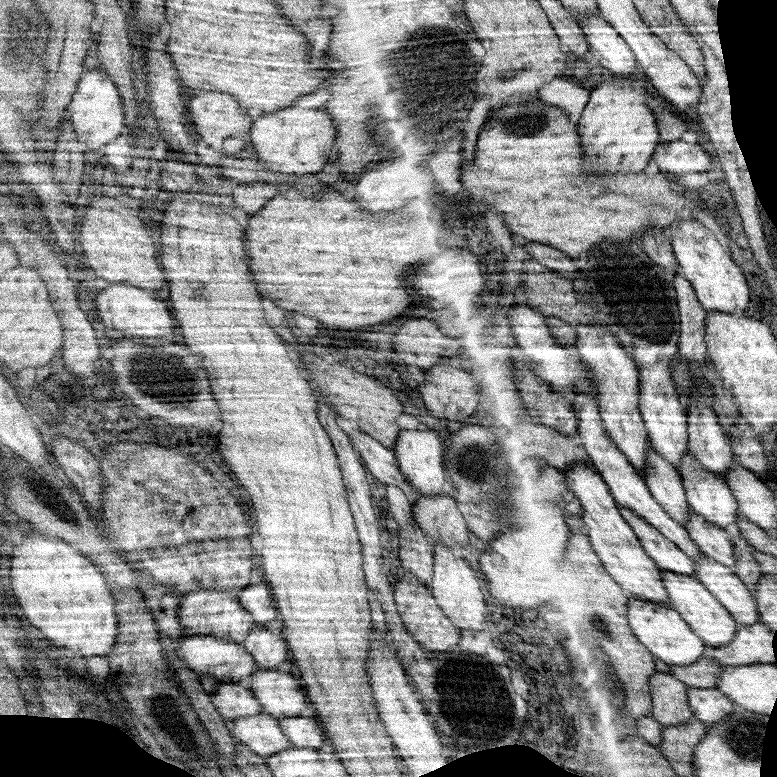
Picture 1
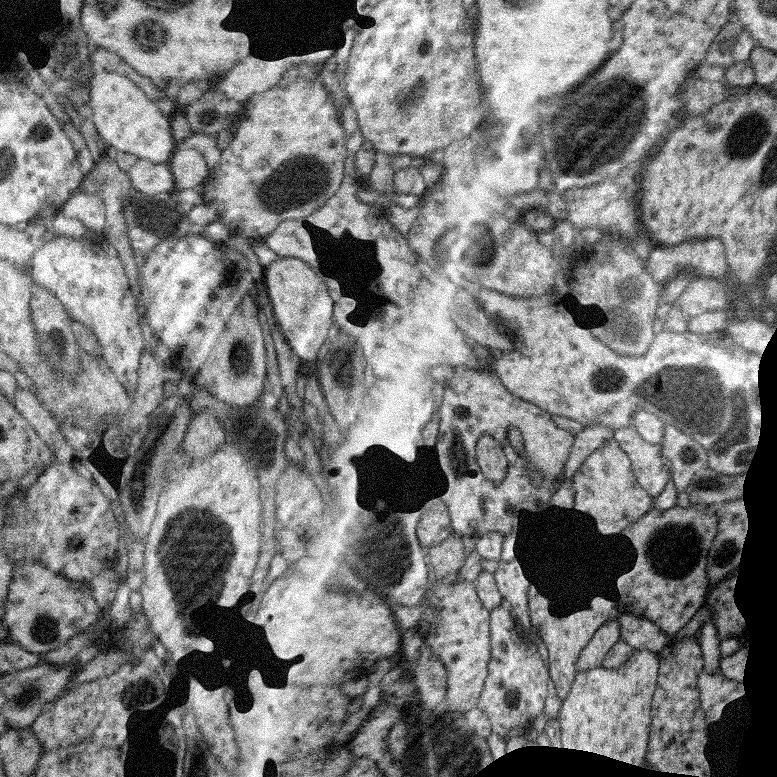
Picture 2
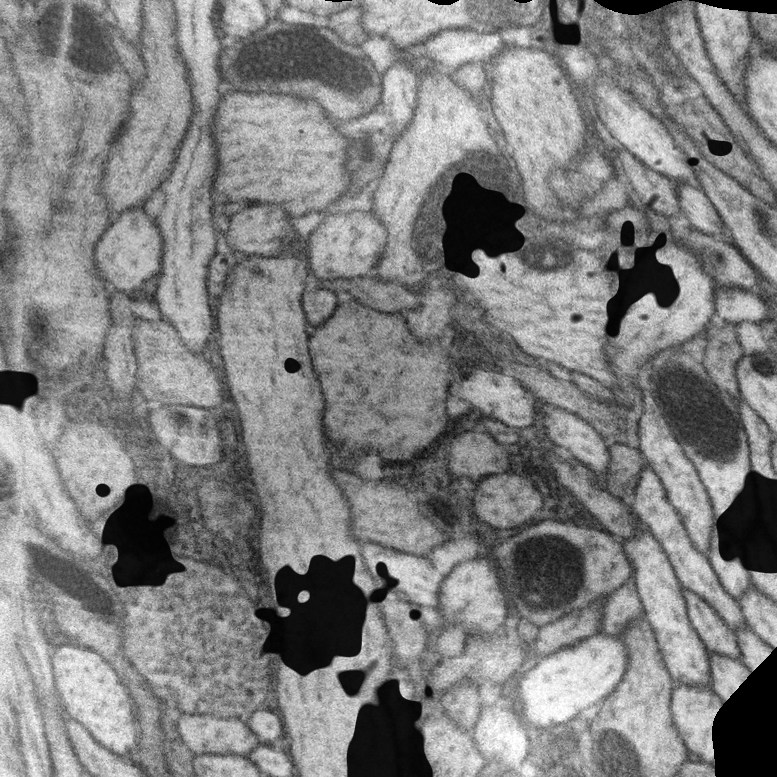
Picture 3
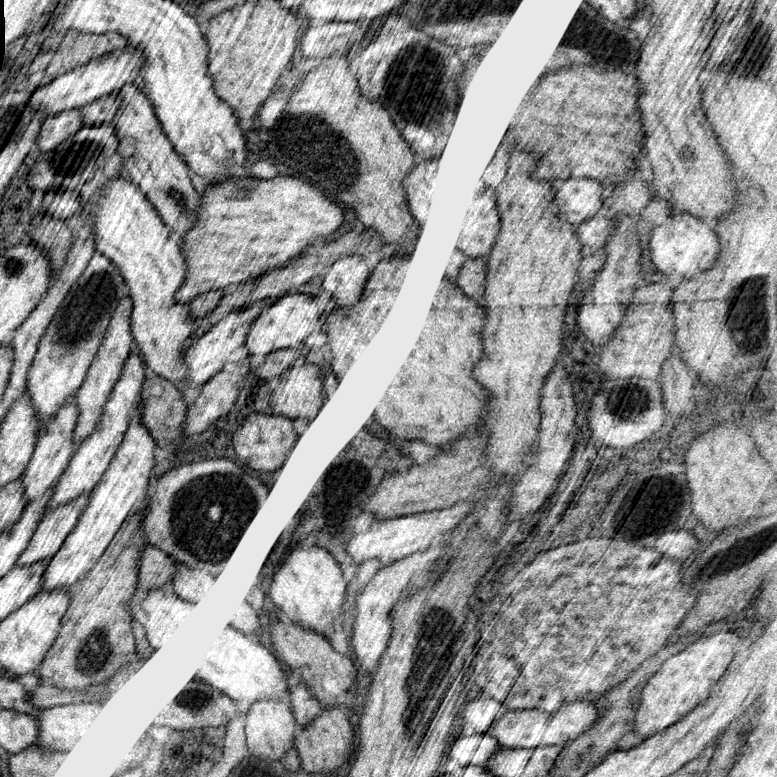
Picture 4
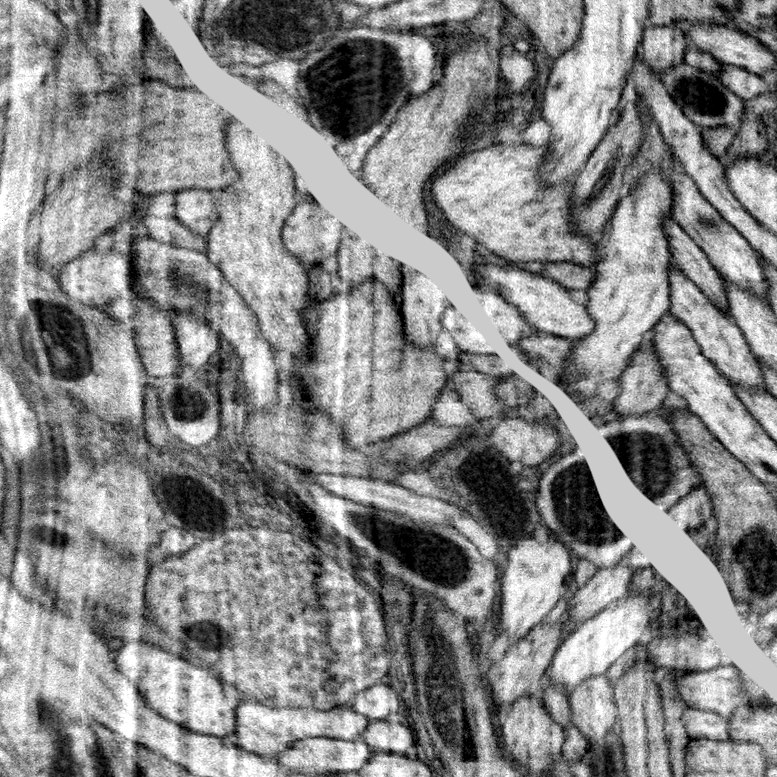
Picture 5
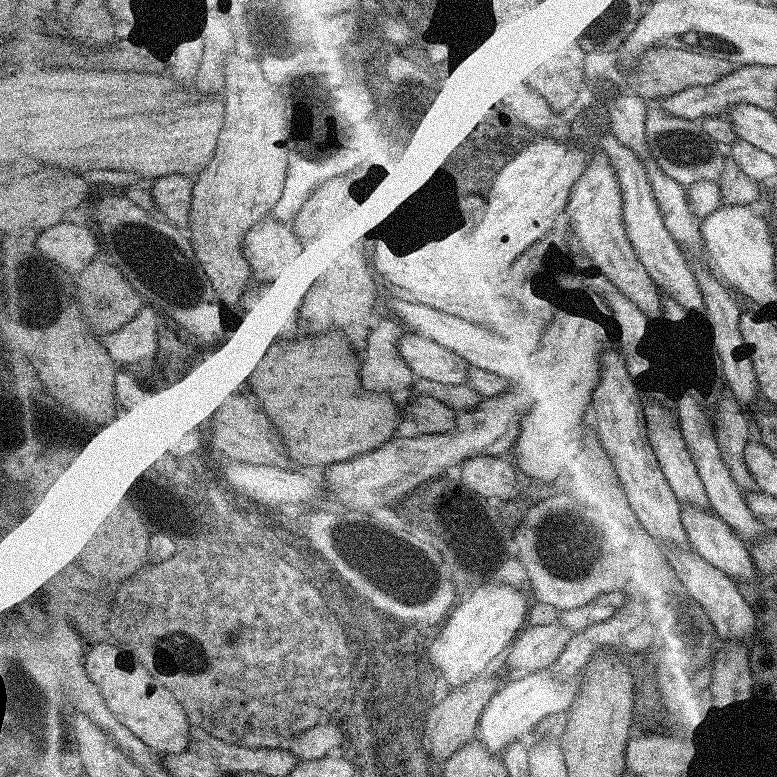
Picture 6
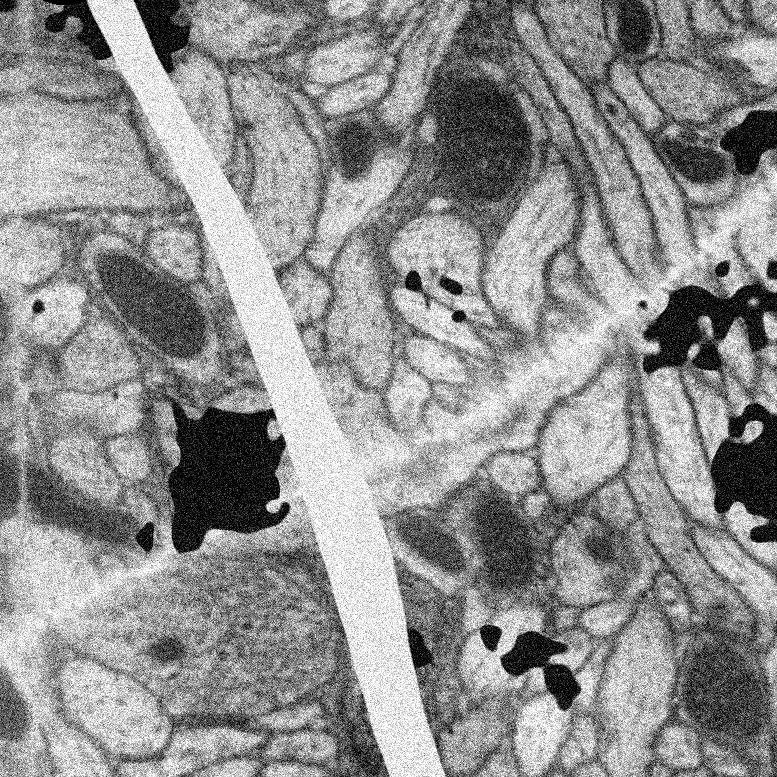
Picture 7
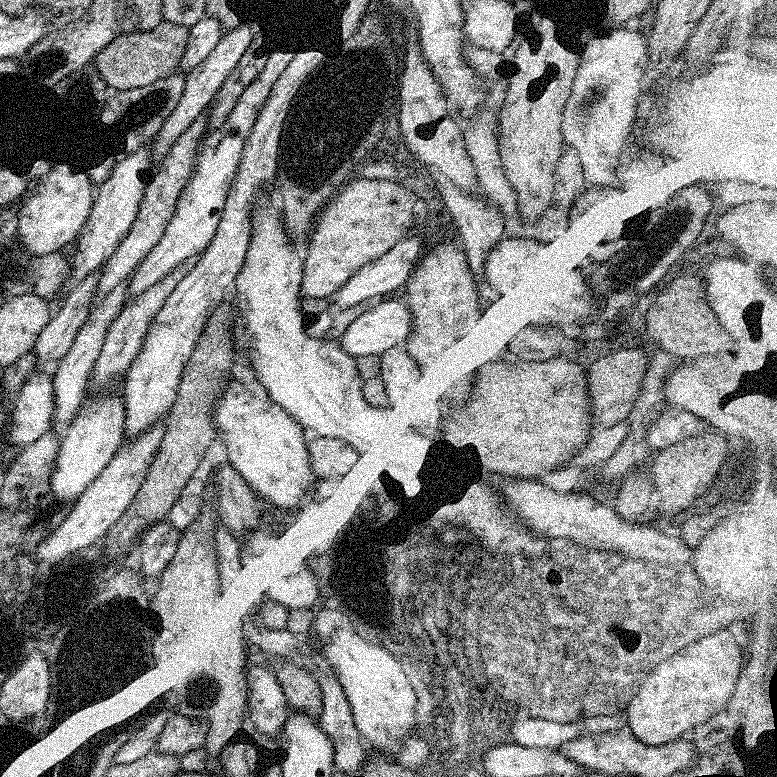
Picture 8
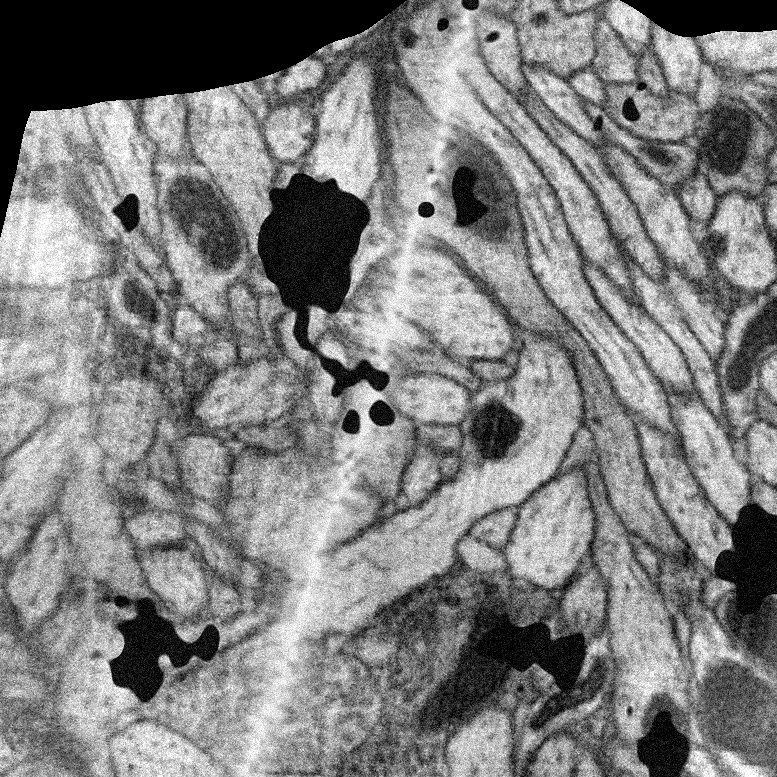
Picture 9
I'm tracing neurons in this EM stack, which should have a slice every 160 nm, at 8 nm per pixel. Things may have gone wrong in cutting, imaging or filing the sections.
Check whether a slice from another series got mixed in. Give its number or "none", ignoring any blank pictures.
2

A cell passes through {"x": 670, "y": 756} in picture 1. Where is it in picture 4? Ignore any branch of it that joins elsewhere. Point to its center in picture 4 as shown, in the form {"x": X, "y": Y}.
{"x": 31, "y": 770}

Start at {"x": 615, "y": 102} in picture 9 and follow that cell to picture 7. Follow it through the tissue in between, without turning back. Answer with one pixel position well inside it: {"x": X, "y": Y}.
{"x": 687, "y": 95}

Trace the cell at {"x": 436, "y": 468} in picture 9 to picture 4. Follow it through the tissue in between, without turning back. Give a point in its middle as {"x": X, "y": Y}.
{"x": 345, "y": 278}

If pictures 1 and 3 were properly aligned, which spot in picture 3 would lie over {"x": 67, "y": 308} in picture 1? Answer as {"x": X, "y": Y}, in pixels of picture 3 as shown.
{"x": 141, "y": 434}

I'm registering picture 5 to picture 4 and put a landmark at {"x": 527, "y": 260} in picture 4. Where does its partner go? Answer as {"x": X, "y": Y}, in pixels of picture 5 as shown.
{"x": 269, "y": 256}

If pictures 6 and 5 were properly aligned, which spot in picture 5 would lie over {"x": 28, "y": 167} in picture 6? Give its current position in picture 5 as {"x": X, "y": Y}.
{"x": 27, "y": 205}

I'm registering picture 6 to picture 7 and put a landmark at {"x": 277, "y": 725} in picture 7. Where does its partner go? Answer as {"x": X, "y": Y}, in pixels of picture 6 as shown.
{"x": 289, "y": 757}

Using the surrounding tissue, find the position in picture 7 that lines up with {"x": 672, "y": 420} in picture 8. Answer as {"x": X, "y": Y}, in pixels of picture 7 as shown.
{"x": 109, "y": 457}

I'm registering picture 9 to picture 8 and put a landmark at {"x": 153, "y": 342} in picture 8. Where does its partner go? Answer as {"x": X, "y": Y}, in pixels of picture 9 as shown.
{"x": 666, "y": 405}

